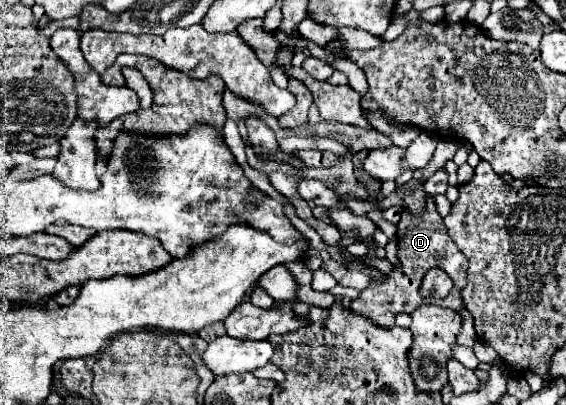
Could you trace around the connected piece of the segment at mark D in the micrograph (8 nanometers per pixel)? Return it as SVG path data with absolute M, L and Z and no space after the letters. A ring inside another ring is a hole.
M422 186L416 188L416 192L412 196L404 198L402 204L402 218L398 224L398 258L400 258L400 268L394 268L388 276L386 282L376 282L372 280L372 284L360 292L360 296L352 302L352 312L358 316L364 316L368 320L372 320L374 324L382 326L382 328L392 328L394 326L394 318L400 312L412 314L416 308L420 308L422 304L431 302L438 306L446 306L446 308L460 308L462 306L462 298L460 298L460 290L464 284L464 276L466 276L466 268L468 268L468 260L466 256L456 248L454 240L448 236L446 226L440 218L440 214L436 212L434 206L434 196L426 194L422 190ZM430 268L442 268L450 280L454 282L454 288L450 290L450 294L442 300L422 298L418 288L422 284L422 278L426 276L426 272Z

